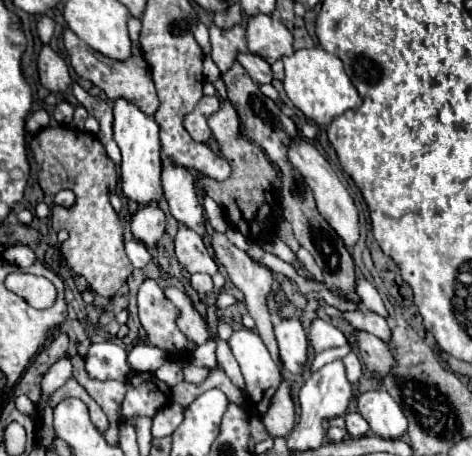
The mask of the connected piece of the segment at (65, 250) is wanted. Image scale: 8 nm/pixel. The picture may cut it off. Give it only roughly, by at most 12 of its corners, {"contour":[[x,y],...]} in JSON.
{"contour":[[47,126],[29,146],[61,254],[97,294],[133,272],[109,202],[115,162],[95,136]]}

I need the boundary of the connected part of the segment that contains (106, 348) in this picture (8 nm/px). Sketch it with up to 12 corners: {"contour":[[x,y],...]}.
{"contour":[[111,340],[91,344],[89,378],[127,382],[127,352]]}

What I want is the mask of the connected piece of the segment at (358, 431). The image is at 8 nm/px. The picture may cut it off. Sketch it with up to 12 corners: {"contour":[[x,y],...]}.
{"contour":[[359,412],[345,414],[351,438],[369,432],[369,424]]}

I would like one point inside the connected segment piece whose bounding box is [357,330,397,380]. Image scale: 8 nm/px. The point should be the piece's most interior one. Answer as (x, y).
(376, 354)

